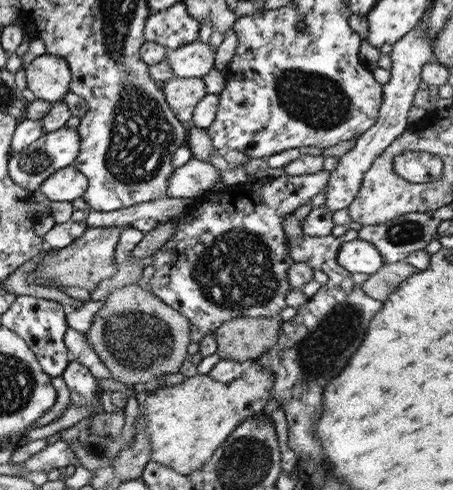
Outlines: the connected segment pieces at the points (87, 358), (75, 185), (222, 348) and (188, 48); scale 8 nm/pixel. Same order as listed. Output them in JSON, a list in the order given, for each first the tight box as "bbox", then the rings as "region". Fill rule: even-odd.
[{"bbox":[62,327,110,380],"region":[[[67,327],[62,336],[63,344],[68,350],[70,358],[82,364],[96,380],[110,378],[110,372],[101,362],[101,359],[94,353],[85,333],[77,332]]]},{"bbox":[38,165,86,203],"region":[[[70,165],[47,176],[38,190],[51,201],[71,203],[75,198],[82,197],[86,189],[85,176]]]},{"bbox":[214,316,282,360],"region":[[[236,316],[214,331],[216,354],[221,360],[255,360],[276,343],[282,320],[272,317]]]},{"bbox":[165,38,214,78],"region":[[[198,38],[189,44],[167,50],[165,60],[177,78],[202,78],[214,65],[214,50]]]}]

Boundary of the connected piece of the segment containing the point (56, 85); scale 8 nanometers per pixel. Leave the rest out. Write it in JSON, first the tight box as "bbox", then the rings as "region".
{"bbox":[24,53,70,102],"region":[[[44,53],[37,56],[24,67],[26,88],[31,90],[35,99],[45,102],[62,100],[69,90],[70,70],[67,63],[61,57]]]}

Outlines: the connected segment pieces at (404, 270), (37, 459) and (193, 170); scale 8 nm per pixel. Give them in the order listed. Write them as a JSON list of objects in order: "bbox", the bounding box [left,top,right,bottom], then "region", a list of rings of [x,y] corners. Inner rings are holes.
[{"bbox":[360,260,417,303],"region":[[[404,260],[383,263],[373,274],[368,274],[367,280],[360,286],[365,295],[383,303],[401,282],[417,271],[414,266],[407,264]]]},{"bbox":[13,440,77,472],"region":[[[64,440],[55,441],[51,445],[47,445],[44,449],[36,454],[27,457],[24,462],[13,463],[14,466],[20,466],[29,472],[37,472],[43,470],[47,472],[51,468],[63,469],[69,462],[77,465],[76,458],[69,450],[68,444]]]},{"bbox":[165,160,222,198],"region":[[[189,160],[175,168],[166,183],[165,196],[169,198],[194,198],[201,196],[214,184],[221,184],[222,174],[209,163]]]}]

